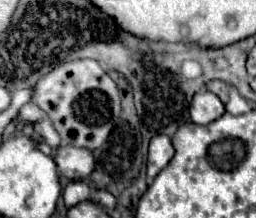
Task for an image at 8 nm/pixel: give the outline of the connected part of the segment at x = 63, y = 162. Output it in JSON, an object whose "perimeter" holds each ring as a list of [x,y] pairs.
{"perimeter":[[[62,145],[56,151],[56,163],[60,173],[70,181],[86,179],[94,171],[94,155],[88,149],[78,149],[74,145]]]}

